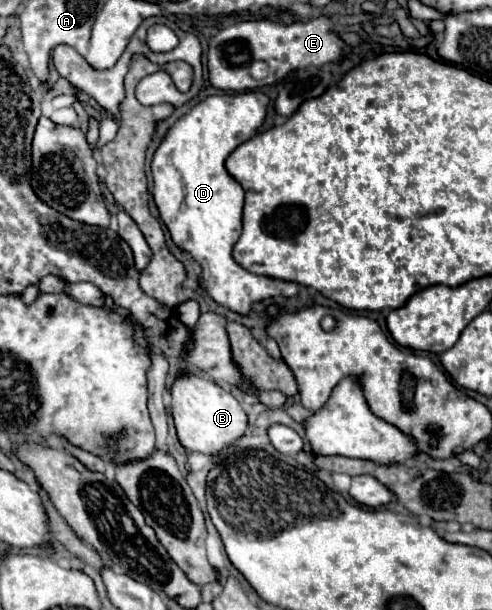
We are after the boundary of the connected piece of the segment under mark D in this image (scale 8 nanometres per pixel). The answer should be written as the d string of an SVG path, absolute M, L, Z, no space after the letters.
M261 91L213 95L199 101L167 133L151 163L155 181L153 199L173 243L201 265L201 287L213 297L213 301L243 317L251 315L255 303L273 299L275 295L297 295L295 283L253 275L239 267L231 257L231 249L239 239L241 229L243 189L227 173L225 159L263 123L267 103L269 97Z

